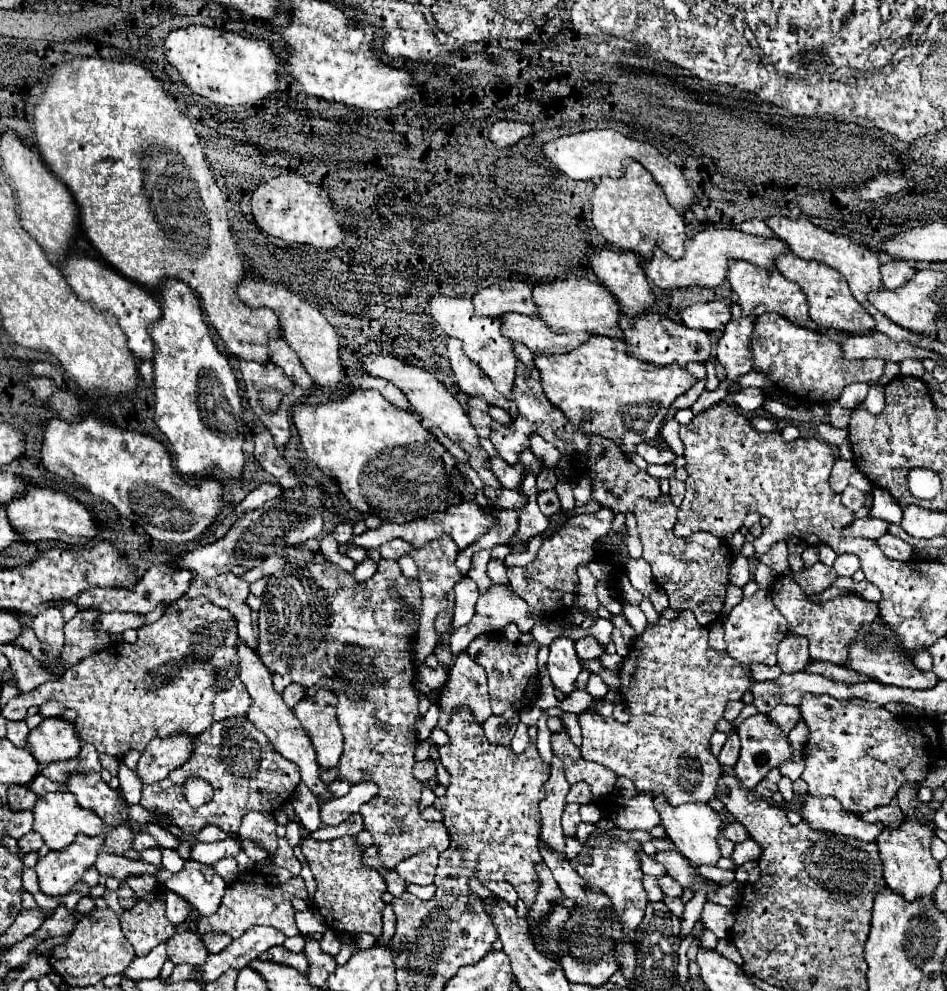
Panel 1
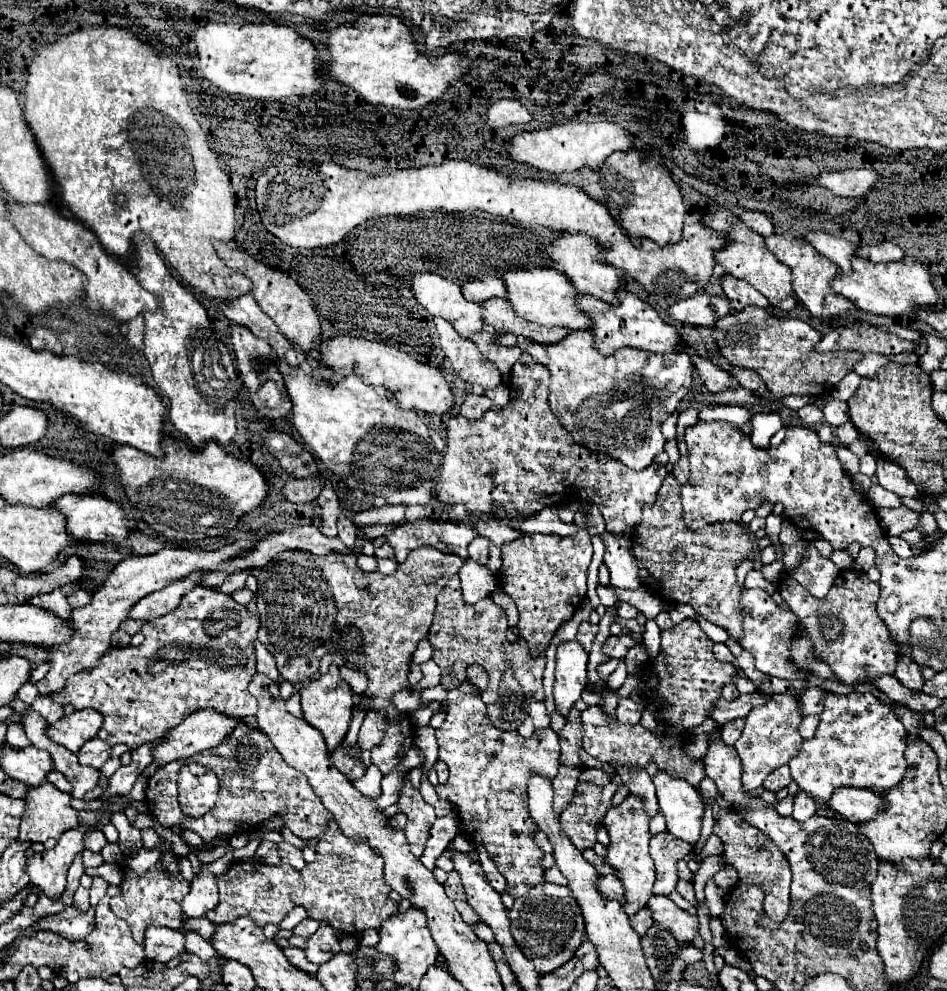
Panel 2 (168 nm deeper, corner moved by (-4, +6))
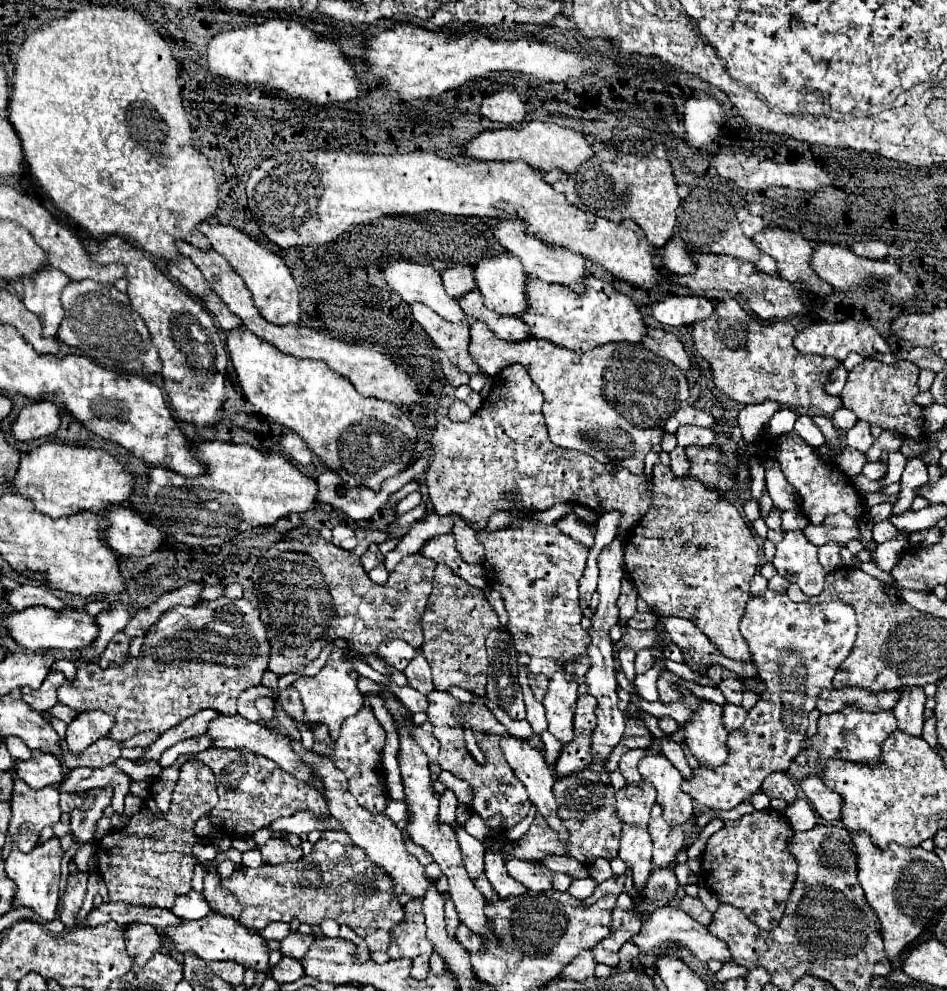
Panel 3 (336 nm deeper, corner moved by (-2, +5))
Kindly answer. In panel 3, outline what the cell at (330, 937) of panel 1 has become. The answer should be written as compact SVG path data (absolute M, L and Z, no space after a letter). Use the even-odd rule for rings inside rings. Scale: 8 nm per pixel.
M290 934L280 942L280 952L282 952L282 956L288 956L288 958L304 958L304 954L308 952L308 946L312 942L314 942L312 936Z

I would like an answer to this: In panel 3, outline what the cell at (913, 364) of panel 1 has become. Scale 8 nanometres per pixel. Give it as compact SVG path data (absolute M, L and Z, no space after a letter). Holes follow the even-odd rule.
M764 228L752 236L752 240L764 254L770 254L776 260L780 278L788 282L804 282L816 298L830 294L832 288L810 268L812 246L802 234L784 228Z

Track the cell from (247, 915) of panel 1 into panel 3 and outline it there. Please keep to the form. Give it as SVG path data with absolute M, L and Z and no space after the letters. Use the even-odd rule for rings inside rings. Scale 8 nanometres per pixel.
M324 831L318 842L314 844L312 852L308 856L302 856L298 862L292 864L262 864L258 868L238 868L232 878L222 880L222 886L230 890L244 906L244 912L240 916L240 924L246 928L262 930L270 922L290 922L292 918L298 918L302 924L318 926L324 918L332 918L338 924L350 926L358 936L362 936L368 944L370 952L376 950L388 950L390 934L392 930L404 922L404 906L398 902L398 896L394 894L394 884L390 876L374 864L364 850L360 850L344 831Z

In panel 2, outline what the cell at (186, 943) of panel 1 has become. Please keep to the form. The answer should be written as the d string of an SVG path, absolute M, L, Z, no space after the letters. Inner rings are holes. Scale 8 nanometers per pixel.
M150 925L150 929L146 929L146 945L144 945L144 953L148 959L152 961L160 961L160 963L168 963L174 957L184 957L186 947L184 947L184 933L176 931L176 929L166 929L160 925Z

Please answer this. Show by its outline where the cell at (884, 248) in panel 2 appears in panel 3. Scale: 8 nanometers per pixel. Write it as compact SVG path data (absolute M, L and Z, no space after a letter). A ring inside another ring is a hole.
M854 242L850 250L856 256L862 258L874 258L874 260L884 260L888 256L888 244L884 242Z

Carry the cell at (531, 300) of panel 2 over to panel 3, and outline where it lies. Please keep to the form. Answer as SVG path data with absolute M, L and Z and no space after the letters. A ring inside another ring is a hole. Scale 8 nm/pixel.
M508 252L480 260L474 266L474 278L484 306L506 316L520 316L526 306L526 274L520 260Z

